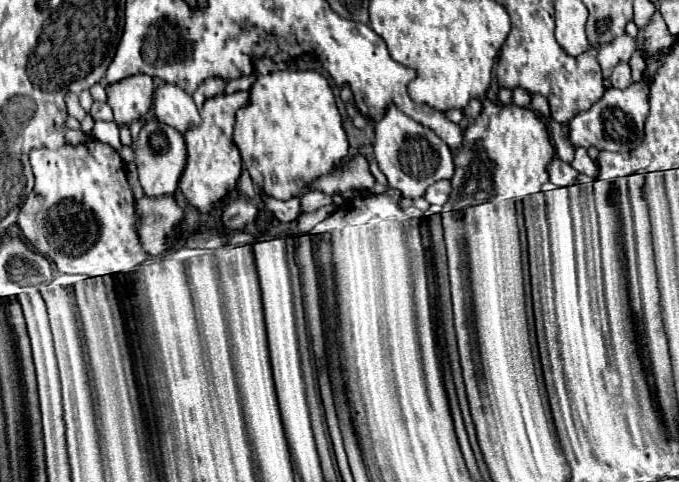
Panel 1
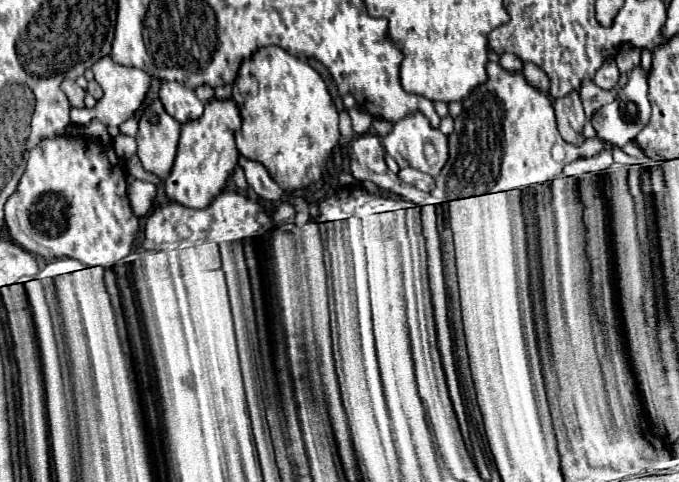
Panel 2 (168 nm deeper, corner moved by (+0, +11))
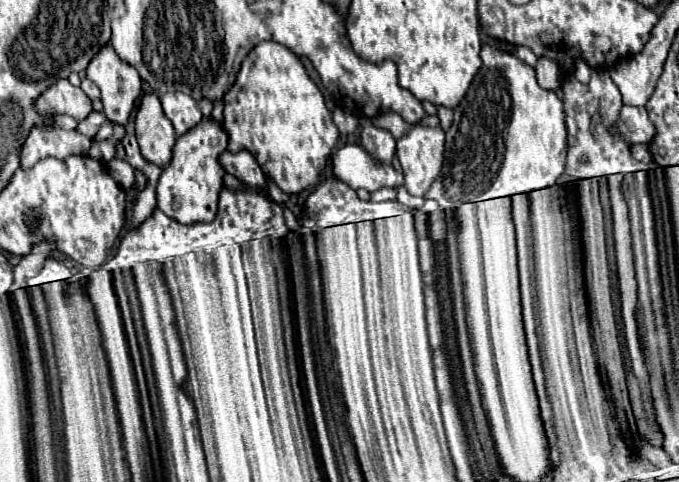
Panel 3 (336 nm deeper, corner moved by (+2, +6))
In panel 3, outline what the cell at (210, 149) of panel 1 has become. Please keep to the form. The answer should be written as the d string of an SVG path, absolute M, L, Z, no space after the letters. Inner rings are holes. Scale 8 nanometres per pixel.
M202 118L194 130L178 136L174 150L172 150L172 162L168 168L162 170L162 176L156 186L156 198L158 208L178 220L180 224L194 224L194 222L212 222L214 214L218 210L218 194L224 186L224 168L220 164L220 154L228 146L228 132L222 122L216 122L212 118Z

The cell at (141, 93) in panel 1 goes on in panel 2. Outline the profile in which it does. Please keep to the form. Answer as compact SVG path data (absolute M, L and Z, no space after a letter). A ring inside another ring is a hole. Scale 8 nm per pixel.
M110 55L96 61L96 65L92 65L92 73L94 73L94 79L100 83L100 87L104 91L102 99L94 107L94 115L104 125L116 125L118 127L120 123L130 119L138 111L138 107L142 105L142 101L146 97L146 91L150 87L150 75L142 69L136 69L136 67L116 65Z

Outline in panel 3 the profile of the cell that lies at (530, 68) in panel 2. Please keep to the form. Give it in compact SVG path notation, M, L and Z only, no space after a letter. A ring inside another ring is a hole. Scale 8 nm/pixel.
M548 58L538 60L538 64L534 66L536 70L536 80L542 88L546 90L560 90L560 80L558 80L558 66L554 66L554 62L550 62Z

